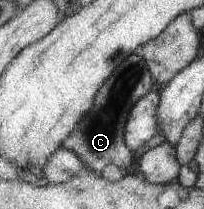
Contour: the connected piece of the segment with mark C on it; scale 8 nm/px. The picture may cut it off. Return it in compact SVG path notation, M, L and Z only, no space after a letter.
M131 54L116 70L111 74L111 78L100 88L96 95L95 108L91 114L81 123L81 126L65 141L63 148L76 151L76 154L89 166L88 170L98 174L108 166L115 164L124 170L132 164L134 160L134 150L125 141L125 126L130 116L130 111L134 108L137 100L148 94L154 86L155 78L151 73L147 61L143 56Z

